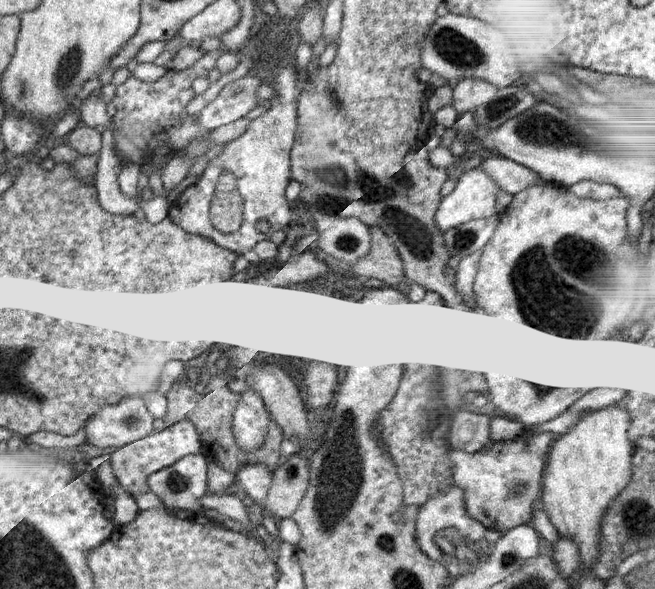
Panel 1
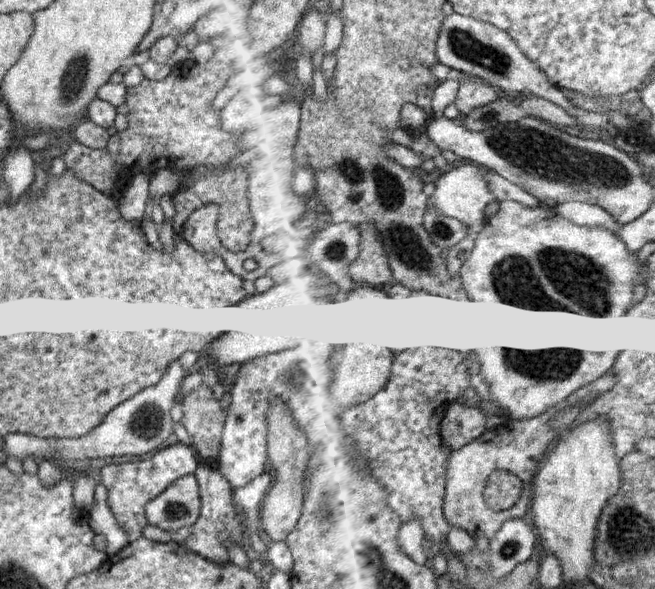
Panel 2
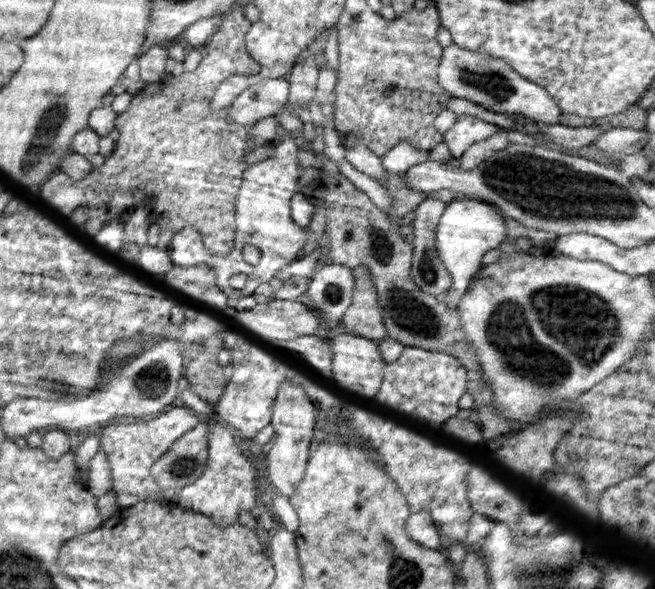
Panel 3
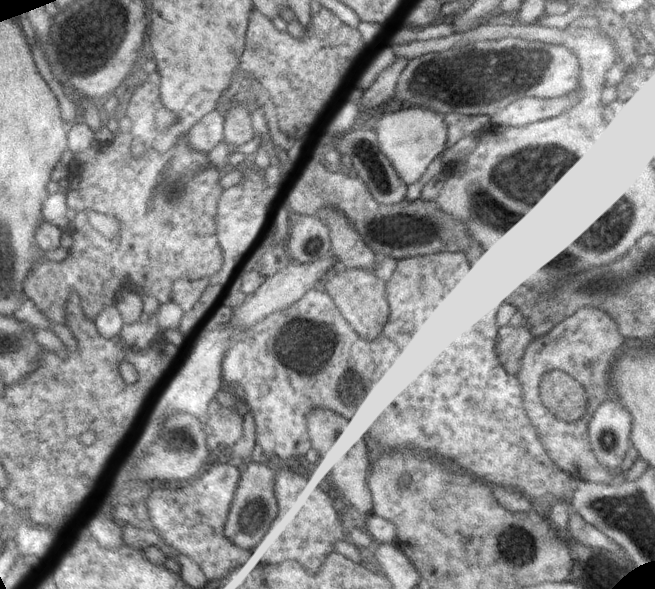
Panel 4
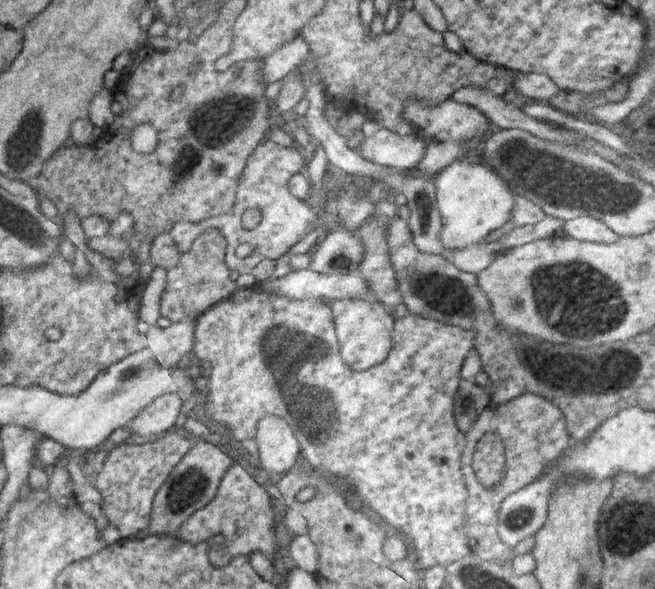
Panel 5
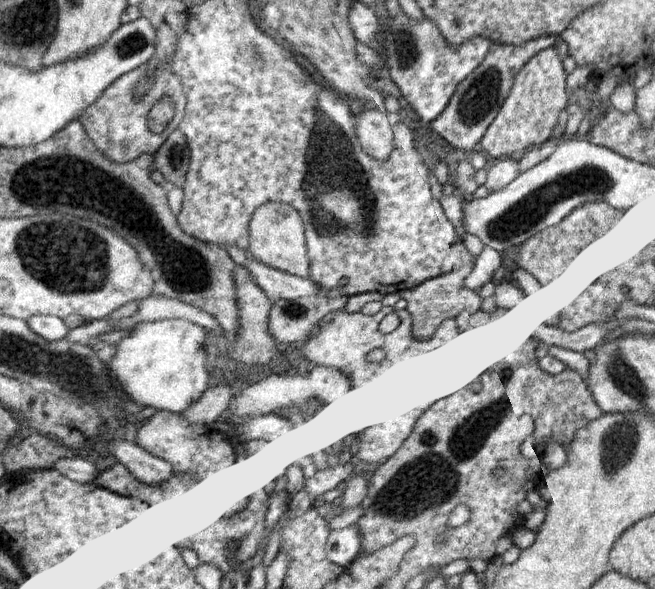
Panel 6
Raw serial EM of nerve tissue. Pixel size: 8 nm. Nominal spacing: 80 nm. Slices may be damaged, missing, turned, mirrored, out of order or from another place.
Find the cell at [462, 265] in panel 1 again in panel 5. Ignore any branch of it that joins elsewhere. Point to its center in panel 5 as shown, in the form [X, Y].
[473, 199]

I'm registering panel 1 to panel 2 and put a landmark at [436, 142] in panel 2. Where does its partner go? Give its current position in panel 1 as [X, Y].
[453, 137]

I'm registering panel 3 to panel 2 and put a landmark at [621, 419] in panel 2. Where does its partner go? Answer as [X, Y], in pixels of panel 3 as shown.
[608, 439]

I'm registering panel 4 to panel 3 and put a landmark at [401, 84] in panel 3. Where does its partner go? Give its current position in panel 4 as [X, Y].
[331, 74]

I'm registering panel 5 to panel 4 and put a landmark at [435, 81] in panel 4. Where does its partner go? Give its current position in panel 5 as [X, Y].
[515, 157]

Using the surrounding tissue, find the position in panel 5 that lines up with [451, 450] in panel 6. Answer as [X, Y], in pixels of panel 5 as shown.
[195, 160]

